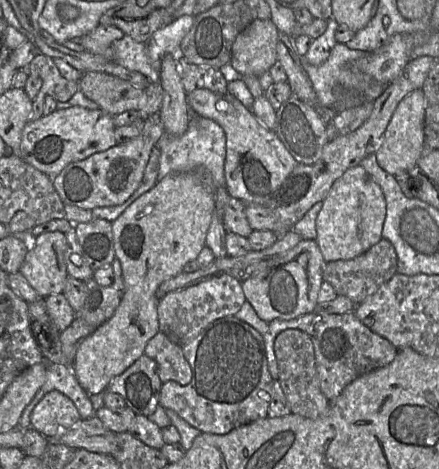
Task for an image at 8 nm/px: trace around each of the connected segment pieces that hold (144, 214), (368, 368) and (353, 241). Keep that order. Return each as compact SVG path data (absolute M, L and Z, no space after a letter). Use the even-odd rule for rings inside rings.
M174 173L158 181L111 223L115 256L121 264L124 288L113 316L81 343L73 361L73 372L89 395L103 394L114 377L122 374L144 355L148 341L160 331L157 289L166 280L182 273L184 266L195 260L206 247L206 235L214 210L214 193L204 183L203 173Z
M353 312L345 314L310 313L293 320L274 320L262 335L265 343L269 373L274 381L279 379L279 366L274 350L276 337L288 329L306 333L313 344L316 369L322 393L331 401L354 380L362 375L389 365L398 350L385 338L372 332Z
M361 166L348 169L332 186L323 200L316 219L316 243L328 262L350 260L382 240L386 201L380 186Z

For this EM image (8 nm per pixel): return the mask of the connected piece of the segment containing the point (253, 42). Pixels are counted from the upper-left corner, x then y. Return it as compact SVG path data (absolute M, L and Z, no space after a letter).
M271 19L255 20L236 38L230 64L244 75L259 77L277 61L279 30Z

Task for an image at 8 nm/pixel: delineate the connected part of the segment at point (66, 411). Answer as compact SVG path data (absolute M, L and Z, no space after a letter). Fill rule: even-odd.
M57 390L46 393L30 415L31 427L45 437L62 435L81 420L74 403Z

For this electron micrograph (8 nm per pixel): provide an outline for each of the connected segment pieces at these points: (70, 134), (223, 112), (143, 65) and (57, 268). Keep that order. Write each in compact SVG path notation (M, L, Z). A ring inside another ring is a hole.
M73 106L55 110L25 125L20 144L20 158L49 177L55 177L69 163L84 160L116 146L115 128L113 116L101 109L89 110Z
M196 89L186 94L189 108L198 116L219 124L226 135L224 176L231 197L244 204L265 206L298 164L279 140L237 98L230 93L217 94L208 89Z
M124 34L122 39L114 42L113 49L116 64L142 73L151 83L160 82L160 71L150 62L145 43L137 42Z
M63 232L42 233L35 238L34 246L19 268L19 272L43 299L63 292L68 278L66 249L67 240Z

